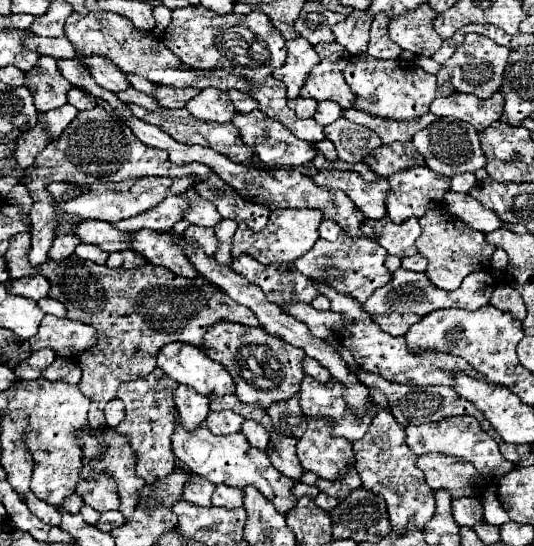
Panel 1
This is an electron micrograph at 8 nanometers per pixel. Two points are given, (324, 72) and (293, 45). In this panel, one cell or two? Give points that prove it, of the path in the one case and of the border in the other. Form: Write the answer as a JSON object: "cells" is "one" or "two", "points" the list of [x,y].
{"cells":"two","points":[[299,97],[304,82],[307,82],[308,74],[311,74],[312,68],[320,63],[320,57],[316,54],[314,47]]}

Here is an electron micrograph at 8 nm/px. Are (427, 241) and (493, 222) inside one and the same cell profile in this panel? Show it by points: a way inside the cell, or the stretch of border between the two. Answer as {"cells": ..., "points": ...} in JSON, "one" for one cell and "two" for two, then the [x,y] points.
{"cells":"two","points":[[442,206],[452,216],[462,220],[472,230],[477,230],[486,235]]}

